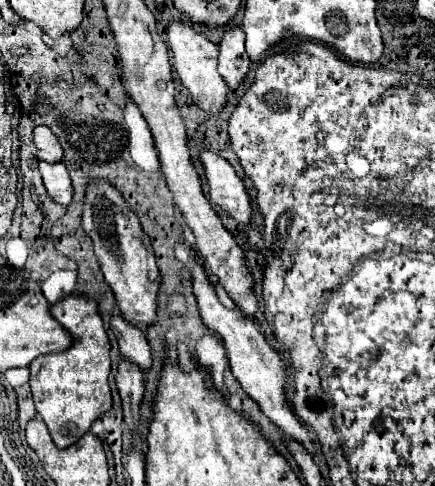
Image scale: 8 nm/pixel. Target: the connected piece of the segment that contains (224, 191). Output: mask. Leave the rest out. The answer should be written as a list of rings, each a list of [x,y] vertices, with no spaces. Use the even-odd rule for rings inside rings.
[[[202,150],[202,164],[210,186],[210,200],[228,212],[238,224],[250,224],[252,204],[248,188],[234,168],[212,150]]]

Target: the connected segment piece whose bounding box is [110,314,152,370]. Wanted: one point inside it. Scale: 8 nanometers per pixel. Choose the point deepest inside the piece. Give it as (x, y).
(133, 345)

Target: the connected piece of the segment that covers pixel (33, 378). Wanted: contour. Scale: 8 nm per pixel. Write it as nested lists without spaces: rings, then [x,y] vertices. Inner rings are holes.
[[[72,294],[50,308],[52,316],[72,334],[74,342],[66,352],[36,358],[30,368],[30,388],[36,412],[42,416],[58,448],[68,448],[80,440],[90,426],[112,408],[108,386],[110,342],[98,314],[96,302],[88,296]]]

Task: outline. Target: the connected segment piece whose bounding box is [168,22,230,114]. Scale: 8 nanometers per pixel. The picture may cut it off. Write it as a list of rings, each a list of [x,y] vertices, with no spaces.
[[[174,22],[168,28],[168,44],[174,54],[174,68],[182,80],[182,84],[190,90],[196,106],[210,114],[218,114],[228,104],[228,86],[224,78],[218,74],[218,46],[212,44],[202,32],[194,30],[190,24]]]

